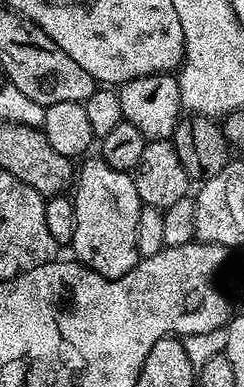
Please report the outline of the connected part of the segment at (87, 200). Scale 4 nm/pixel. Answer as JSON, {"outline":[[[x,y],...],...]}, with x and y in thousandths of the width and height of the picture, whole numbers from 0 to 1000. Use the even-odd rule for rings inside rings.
{"outline":[[[414,411],[340,413],[295,481],[311,545],[311,597],[295,625],[299,661],[332,682],[426,711],[443,726],[525,711],[574,667],[557,649],[557,576],[574,568],[586,525],[533,447],[475,442]]]}

